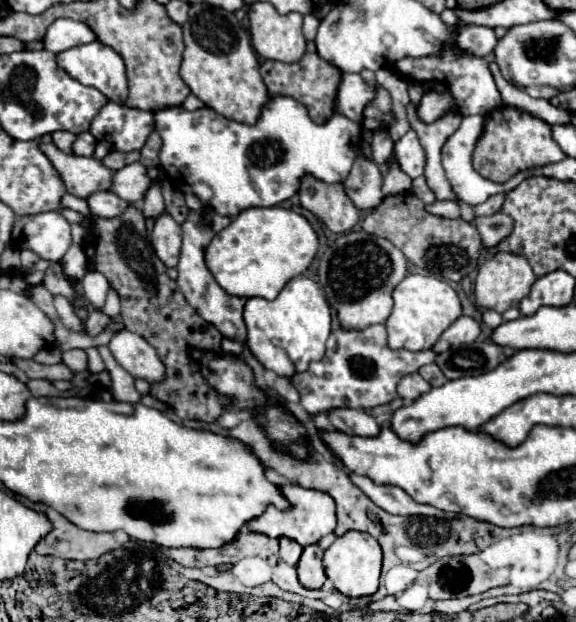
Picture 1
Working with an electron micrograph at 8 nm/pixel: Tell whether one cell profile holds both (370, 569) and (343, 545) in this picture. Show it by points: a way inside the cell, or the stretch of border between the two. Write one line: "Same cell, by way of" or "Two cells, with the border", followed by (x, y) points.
Same cell, by way of (356, 563)

